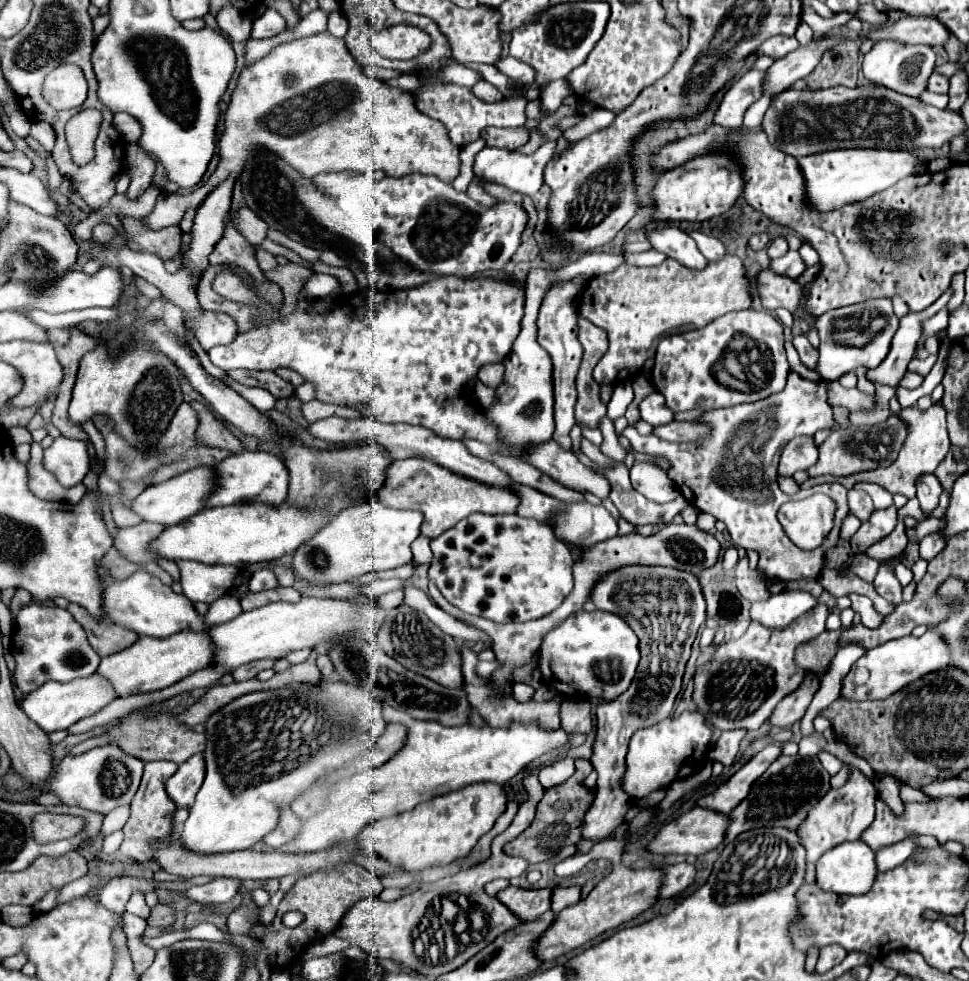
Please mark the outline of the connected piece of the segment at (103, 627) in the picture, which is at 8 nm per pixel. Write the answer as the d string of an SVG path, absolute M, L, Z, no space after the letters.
M68 604L68 612L76 618L76 622L86 630L88 634L88 642L90 646L100 654L100 656L110 656L116 654L128 646L132 646L138 638L138 634L134 634L128 628L120 628L116 624L108 624L108 622L100 622L94 620L94 616L90 616L82 606L78 604Z

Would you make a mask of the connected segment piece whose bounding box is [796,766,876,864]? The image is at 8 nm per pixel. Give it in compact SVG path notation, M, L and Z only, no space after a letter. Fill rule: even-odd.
M852 766L852 774L848 776L846 784L838 790L830 790L810 812L802 826L796 830L802 838L802 846L808 852L808 862L816 864L818 858L832 850L834 846L858 840L862 832L874 822L874 802L876 802L876 788L868 776L864 776L858 768Z

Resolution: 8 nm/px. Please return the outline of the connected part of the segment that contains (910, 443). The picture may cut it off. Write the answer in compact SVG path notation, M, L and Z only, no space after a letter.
M942 402L932 404L928 410L920 410L916 406L910 408L902 408L896 414L908 428L908 436L906 436L906 444L902 446L898 458L894 464L890 464L888 468L876 468L876 470L866 470L866 472L858 472L852 476L842 476L842 478L828 478L828 476L818 476L818 478L808 478L806 484L802 484L802 488L810 488L814 484L822 484L822 482L840 482L846 490L850 490L856 482L862 480L870 480L874 484L880 484L882 488L886 488L892 494L902 494L906 498L914 498L916 496L916 488L914 488L914 480L924 474L924 472L934 472L936 466L944 460L944 456L950 450L950 440L948 440L948 432L946 432L946 410L942 408Z

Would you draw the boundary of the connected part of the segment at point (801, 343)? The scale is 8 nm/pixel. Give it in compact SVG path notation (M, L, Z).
M804 334L802 336L796 336L792 342L794 342L794 346L796 346L798 354L800 354L802 364L812 370L816 366L816 362L818 362L818 350L808 342L808 338Z

